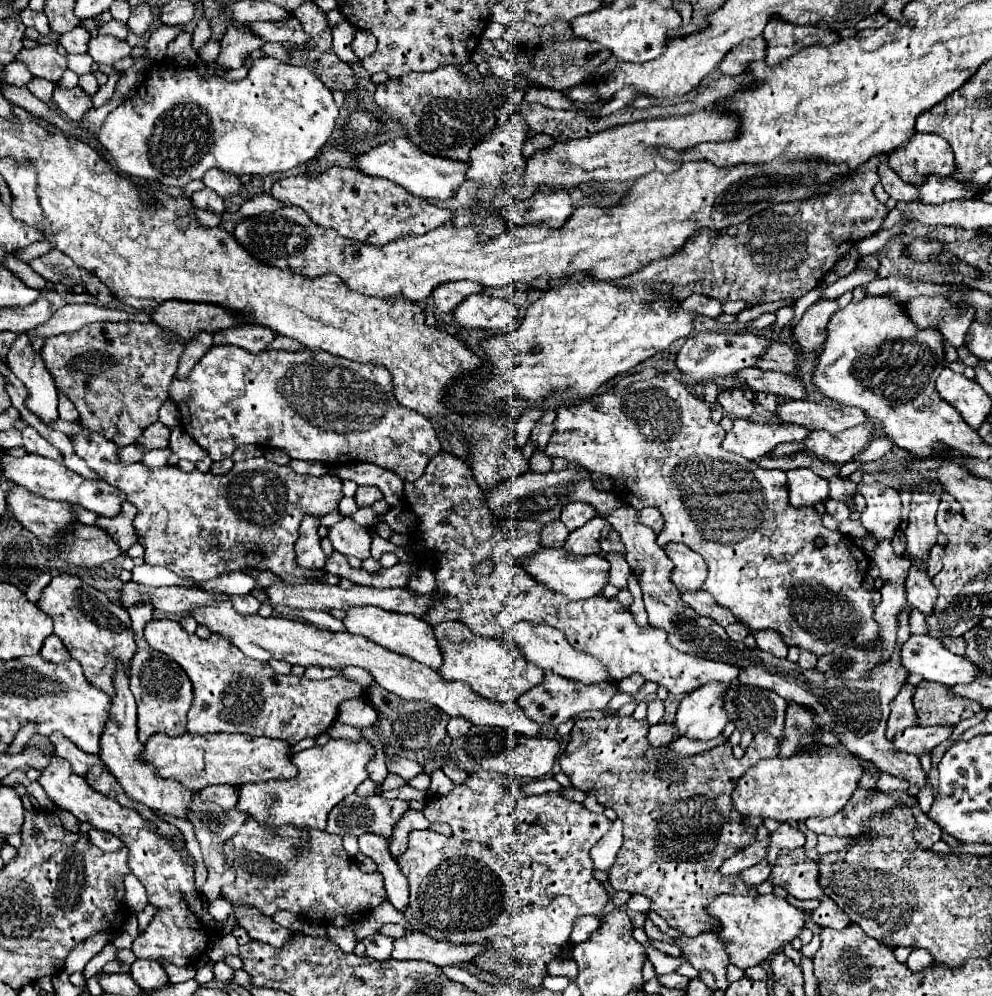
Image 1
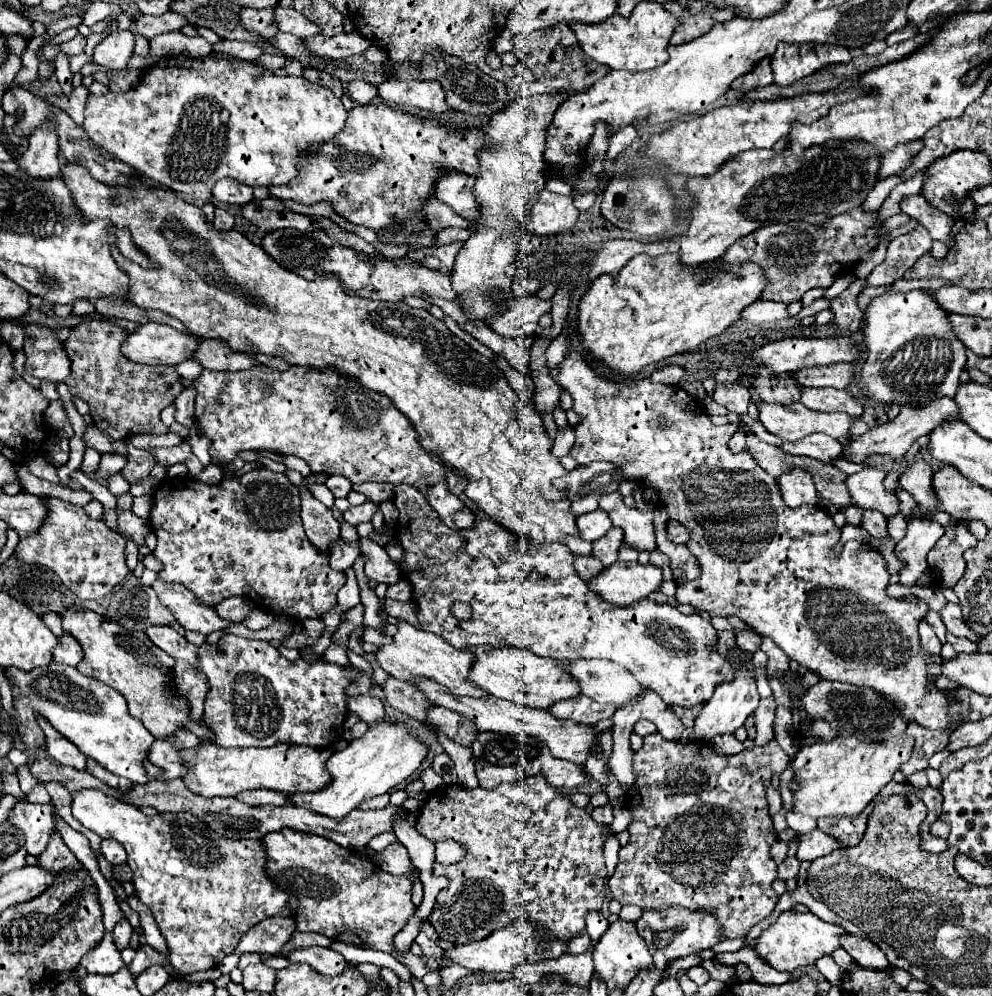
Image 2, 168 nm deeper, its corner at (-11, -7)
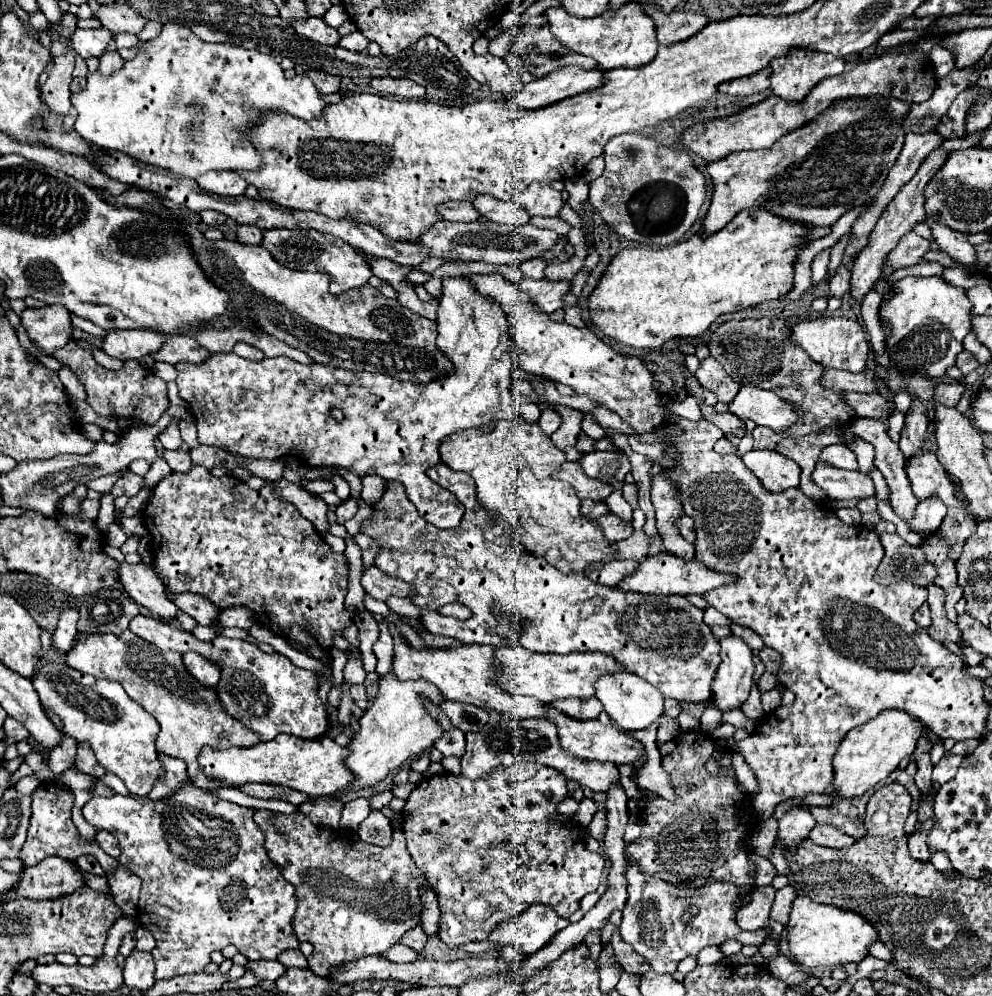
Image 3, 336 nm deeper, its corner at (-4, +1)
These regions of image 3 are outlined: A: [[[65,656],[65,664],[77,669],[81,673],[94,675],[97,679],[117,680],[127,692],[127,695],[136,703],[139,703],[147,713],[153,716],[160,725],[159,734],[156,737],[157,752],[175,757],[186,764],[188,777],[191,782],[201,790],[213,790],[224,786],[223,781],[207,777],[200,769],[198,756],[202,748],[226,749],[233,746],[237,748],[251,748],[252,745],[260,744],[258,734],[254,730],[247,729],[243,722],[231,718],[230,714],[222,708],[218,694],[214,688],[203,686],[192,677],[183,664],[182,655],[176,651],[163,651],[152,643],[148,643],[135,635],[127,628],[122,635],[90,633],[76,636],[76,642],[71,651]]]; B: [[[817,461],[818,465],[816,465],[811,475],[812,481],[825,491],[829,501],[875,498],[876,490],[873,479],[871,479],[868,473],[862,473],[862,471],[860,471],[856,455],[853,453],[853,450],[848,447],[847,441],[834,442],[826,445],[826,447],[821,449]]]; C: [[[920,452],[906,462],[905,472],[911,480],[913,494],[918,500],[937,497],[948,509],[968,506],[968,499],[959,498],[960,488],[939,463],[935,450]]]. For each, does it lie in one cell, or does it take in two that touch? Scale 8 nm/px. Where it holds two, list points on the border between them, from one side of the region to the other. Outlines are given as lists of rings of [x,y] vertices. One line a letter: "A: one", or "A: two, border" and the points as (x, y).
A: one
B: two, border (818, 462), (822, 461), (840, 468), (857, 468)
C: one

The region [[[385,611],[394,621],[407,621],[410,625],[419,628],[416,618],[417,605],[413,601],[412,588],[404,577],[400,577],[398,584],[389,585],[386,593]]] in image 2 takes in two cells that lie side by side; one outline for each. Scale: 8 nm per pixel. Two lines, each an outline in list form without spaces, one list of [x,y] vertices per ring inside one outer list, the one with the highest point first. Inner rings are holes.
[[[400,577],[398,584],[389,585],[386,598],[401,601],[402,603],[408,603],[408,601],[413,600],[412,588],[408,580]]]
[[[386,598],[385,611],[388,615],[393,617],[394,621],[407,621],[410,625],[419,628],[419,621],[416,618],[417,605],[415,601],[411,600],[408,603],[401,601],[394,601],[393,599]]]

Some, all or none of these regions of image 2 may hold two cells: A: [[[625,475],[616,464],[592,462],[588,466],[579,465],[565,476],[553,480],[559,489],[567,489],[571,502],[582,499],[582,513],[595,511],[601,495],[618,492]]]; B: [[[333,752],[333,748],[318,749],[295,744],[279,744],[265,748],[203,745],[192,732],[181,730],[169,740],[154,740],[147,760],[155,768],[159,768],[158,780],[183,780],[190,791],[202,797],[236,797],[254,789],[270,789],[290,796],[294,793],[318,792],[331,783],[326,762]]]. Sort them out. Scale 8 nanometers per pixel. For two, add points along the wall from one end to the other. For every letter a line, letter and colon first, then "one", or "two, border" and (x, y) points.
A: one
B: two, border (200, 744), (184, 748), (180, 752), (180, 756), (188, 770), (183, 779)

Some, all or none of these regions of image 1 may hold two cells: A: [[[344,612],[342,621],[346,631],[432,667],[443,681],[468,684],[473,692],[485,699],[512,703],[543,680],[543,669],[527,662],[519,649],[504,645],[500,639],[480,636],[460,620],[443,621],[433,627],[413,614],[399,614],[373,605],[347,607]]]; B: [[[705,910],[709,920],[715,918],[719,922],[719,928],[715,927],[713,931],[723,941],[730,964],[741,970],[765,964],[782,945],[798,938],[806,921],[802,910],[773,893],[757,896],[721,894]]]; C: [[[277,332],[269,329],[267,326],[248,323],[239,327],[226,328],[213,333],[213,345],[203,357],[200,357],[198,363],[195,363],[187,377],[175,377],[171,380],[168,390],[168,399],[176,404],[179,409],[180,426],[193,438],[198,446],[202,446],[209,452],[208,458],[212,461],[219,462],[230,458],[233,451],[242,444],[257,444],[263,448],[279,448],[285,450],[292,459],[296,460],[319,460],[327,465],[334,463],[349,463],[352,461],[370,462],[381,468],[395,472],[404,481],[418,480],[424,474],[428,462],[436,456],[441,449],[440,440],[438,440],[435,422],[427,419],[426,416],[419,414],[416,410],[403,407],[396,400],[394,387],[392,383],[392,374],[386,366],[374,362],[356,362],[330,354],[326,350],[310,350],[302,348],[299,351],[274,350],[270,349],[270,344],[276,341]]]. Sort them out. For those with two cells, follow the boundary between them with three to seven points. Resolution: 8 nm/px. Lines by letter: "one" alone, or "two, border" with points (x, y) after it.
A: two, border (433, 627), (432, 631), (441, 657), (441, 663), (437, 670)
B: one
C: two, border (213, 345), (236, 345), (252, 353), (258, 353), (268, 348)

